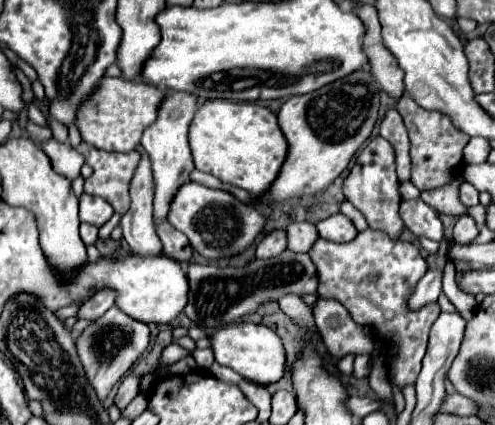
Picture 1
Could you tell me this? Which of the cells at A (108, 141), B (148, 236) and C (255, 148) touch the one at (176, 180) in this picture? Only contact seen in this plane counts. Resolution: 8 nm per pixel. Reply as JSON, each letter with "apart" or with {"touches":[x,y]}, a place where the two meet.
{"A":{"touches":[155,117]},"B":{"touches":[151,179]},"C":{"touches":[188,141]}}

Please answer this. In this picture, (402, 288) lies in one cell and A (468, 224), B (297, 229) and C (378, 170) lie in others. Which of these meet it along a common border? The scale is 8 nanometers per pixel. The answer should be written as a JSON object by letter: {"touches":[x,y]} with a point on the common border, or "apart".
{"A":"apart","B":{"touches":[313,244]},"C":{"touches":[384,233]}}

